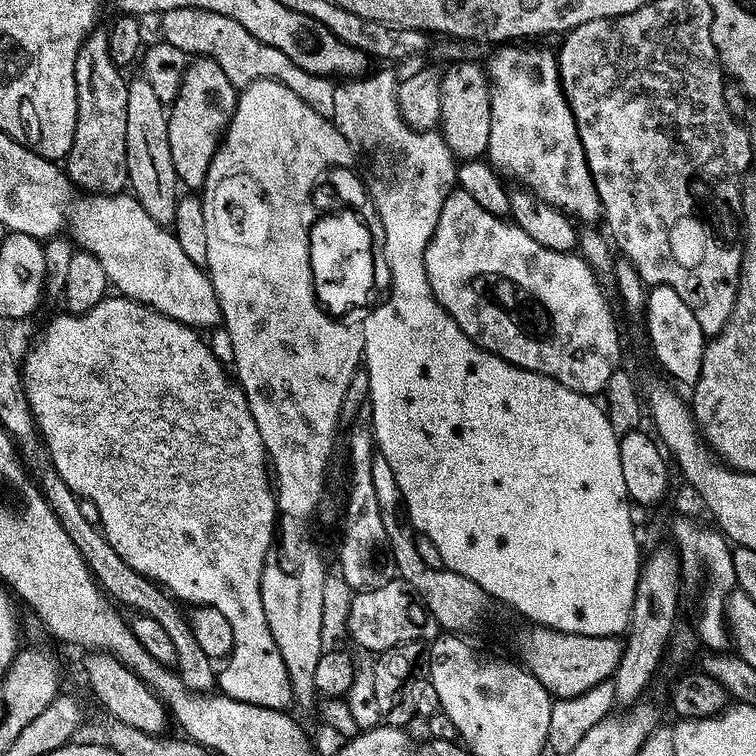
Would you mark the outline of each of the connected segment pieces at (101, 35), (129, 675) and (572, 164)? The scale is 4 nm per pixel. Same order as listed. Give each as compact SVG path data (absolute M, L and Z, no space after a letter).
M97 26L89 32L76 59L76 125L74 142L66 157L68 177L77 189L88 194L120 194L128 188L126 166L126 94L128 80L110 54L109 33Z
M92 650L84 660L84 672L88 675L88 684L96 694L96 700L112 715L111 719L118 724L134 726L134 730L160 734L164 727L170 724L170 712L161 700L142 678L138 678L131 668L126 667L118 658L108 652Z
M500 46L486 60L488 82L492 86L490 104L490 142L486 160L496 172L509 172L516 184L533 192L540 199L559 208L573 221L601 219L600 199L594 186L592 171L580 141L576 114L572 111L560 77L560 65L555 51L548 48L524 48L528 46Z

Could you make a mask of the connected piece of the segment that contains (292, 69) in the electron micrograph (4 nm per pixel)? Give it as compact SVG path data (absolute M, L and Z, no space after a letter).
M178 8L163 13L160 28L164 31L163 39L169 44L178 46L178 50L188 53L192 58L217 60L226 70L226 78L237 90L243 90L255 80L280 80L290 90L301 96L315 112L331 118L334 114L334 90L336 84L329 77L315 76L302 66L298 66L282 50L274 50L274 46L266 46L266 42L258 42L246 26L238 26L234 18L226 18L222 14L214 14L201 8Z

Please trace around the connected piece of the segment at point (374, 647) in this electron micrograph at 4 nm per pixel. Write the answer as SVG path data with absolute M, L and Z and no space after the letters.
M385 579L375 588L357 591L348 608L348 632L360 648L379 654L399 644L423 640L431 642L441 635L440 623L430 614L424 600L405 580Z

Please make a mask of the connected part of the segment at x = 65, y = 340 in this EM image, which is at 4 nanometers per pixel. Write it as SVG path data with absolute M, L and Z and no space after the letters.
M112 294L100 300L98 306L88 312L63 315L45 330L44 337L37 342L36 349L28 356L28 361L23 361L22 364L24 389L28 392L29 406L58 475L66 482L70 491L80 498L90 499L98 506L104 538L139 575L155 581L177 601L184 604L186 602L188 606L217 608L222 610L222 614L226 614L230 626L234 626L236 643L232 648L232 655L226 661L226 667L232 672L240 672L239 700L263 708L287 709L287 704L293 703L291 680L286 670L286 662L282 662L282 654L278 654L274 634L270 634L266 610L262 610L260 593L264 559L278 531L276 497L274 484L270 479L270 468L266 463L262 434L258 434L254 414L250 414L250 406L239 383L233 382L230 376L228 381L219 358L208 349L207 342L200 337L203 335L195 327L188 327L174 318L163 316L145 304L129 300L127 296Z

